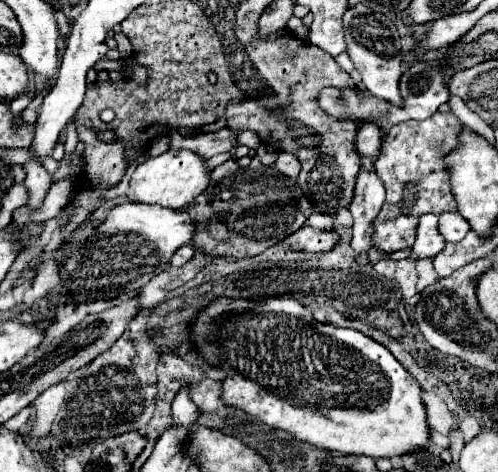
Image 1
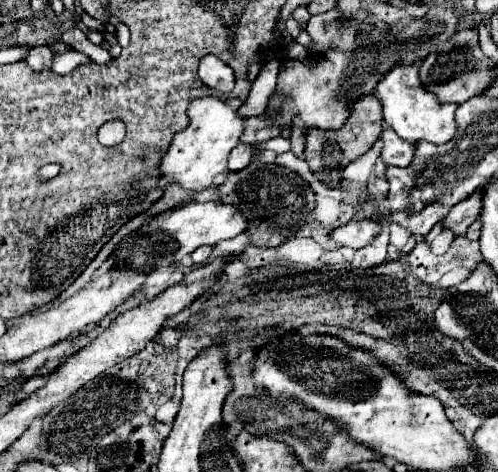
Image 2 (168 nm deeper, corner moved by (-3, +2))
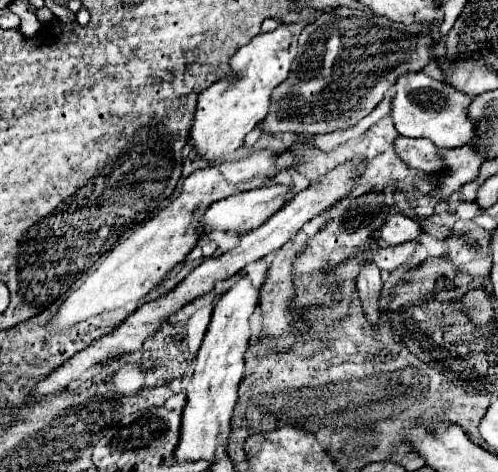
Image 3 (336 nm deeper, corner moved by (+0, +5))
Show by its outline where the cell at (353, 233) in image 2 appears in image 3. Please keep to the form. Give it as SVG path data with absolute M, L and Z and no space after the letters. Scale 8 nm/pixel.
M394 213L386 219L382 229L376 231L376 239L380 245L390 247L390 245L414 241L420 233L422 233L422 227L414 219L402 215L402 213Z

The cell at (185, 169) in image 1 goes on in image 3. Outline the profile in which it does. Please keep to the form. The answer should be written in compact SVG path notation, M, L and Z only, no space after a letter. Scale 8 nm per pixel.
M298 7L300 15L296 21L284 21L270 33L256 35L248 45L240 47L230 59L232 73L206 91L198 95L198 107L194 115L194 123L190 129L190 141L196 153L210 161L220 163L230 159L238 147L242 147L244 137L264 119L270 109L270 95L278 83L286 81L292 69L292 63L298 53L298 35L300 31L314 23L318 11L314 7Z

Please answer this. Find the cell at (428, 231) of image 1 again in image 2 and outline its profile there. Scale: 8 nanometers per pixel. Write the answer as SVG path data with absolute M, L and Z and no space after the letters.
M481 186L467 200L453 206L449 214L441 220L441 224L443 228L451 230L455 236L463 236L467 228L477 220L479 210L481 210Z

